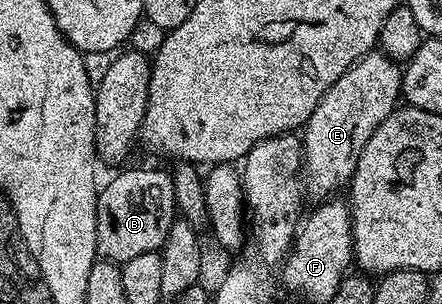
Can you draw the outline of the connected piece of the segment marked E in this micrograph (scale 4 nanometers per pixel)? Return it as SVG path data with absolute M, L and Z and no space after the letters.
M373 49L362 56L356 64L318 101L314 113L310 113L302 128L304 165L302 186L316 201L323 201L340 193L352 182L352 174L358 165L360 151L366 149L366 141L374 137L374 129L390 117L402 99L402 67L395 59L379 49Z

